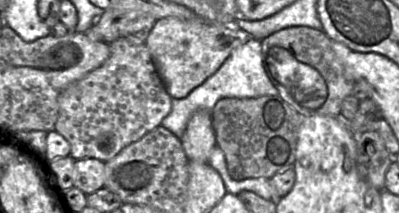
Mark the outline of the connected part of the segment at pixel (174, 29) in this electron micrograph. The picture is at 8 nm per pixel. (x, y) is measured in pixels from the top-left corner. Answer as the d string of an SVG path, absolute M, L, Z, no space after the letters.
M175 18L158 19L145 45L171 99L185 98L193 89L212 76L239 46L254 39L237 25L208 22L182 22Z

